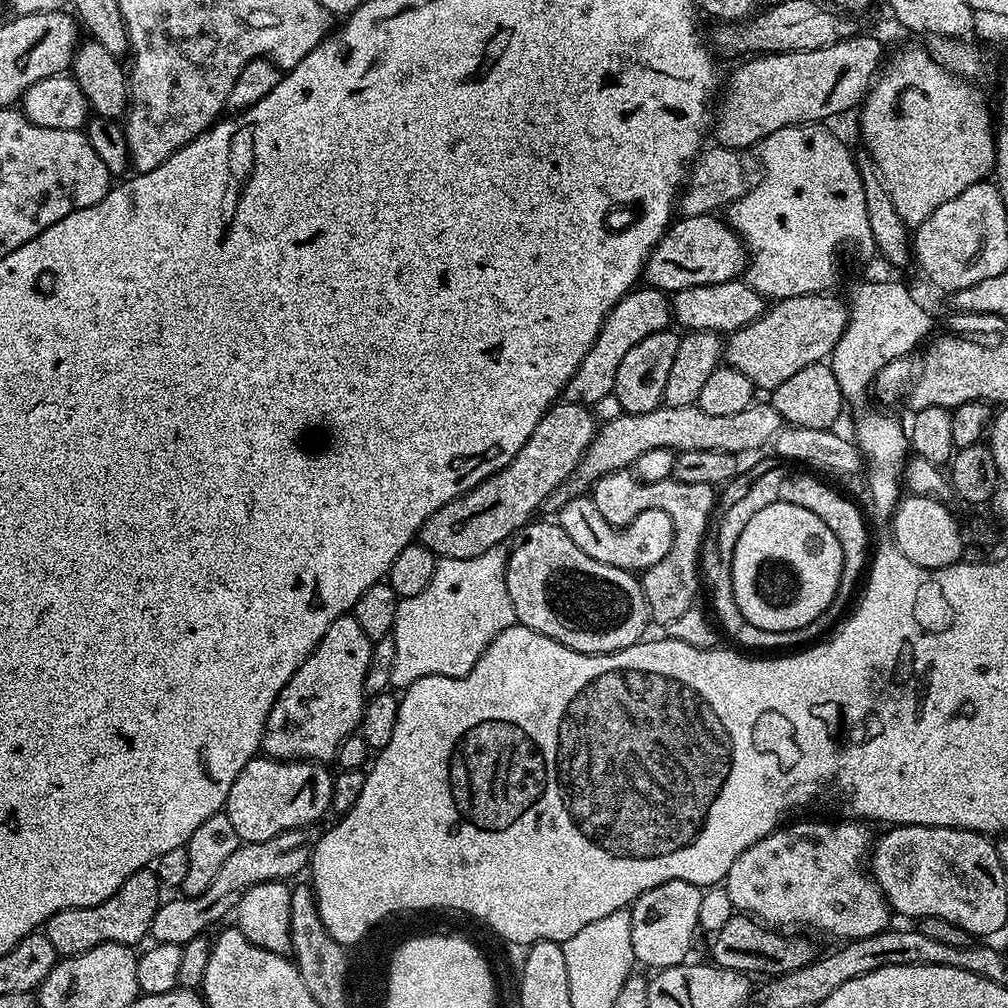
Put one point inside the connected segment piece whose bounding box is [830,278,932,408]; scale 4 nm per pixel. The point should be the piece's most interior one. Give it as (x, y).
(885, 322)

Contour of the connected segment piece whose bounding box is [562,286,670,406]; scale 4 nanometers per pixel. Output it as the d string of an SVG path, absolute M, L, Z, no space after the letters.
M637 286L627 292L608 312L595 344L590 346L586 358L582 358L578 370L572 375L572 380L565 385L563 399L569 403L594 406L602 398L613 395L612 387L618 374L618 362L622 362L626 353L633 346L638 346L642 338L665 331L669 324L670 300L665 293L651 286Z

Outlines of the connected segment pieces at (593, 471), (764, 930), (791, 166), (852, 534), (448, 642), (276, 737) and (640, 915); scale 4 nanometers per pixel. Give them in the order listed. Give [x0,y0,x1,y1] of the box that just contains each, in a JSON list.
[[546,402,782,510],[710,914,818,978],[726,124,871,301],[708,470,870,650],[391,546,514,690],[260,615,373,762],[630,880,704,970]]

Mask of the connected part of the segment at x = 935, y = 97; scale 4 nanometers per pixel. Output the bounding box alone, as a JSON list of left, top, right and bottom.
[858,47,996,226]

